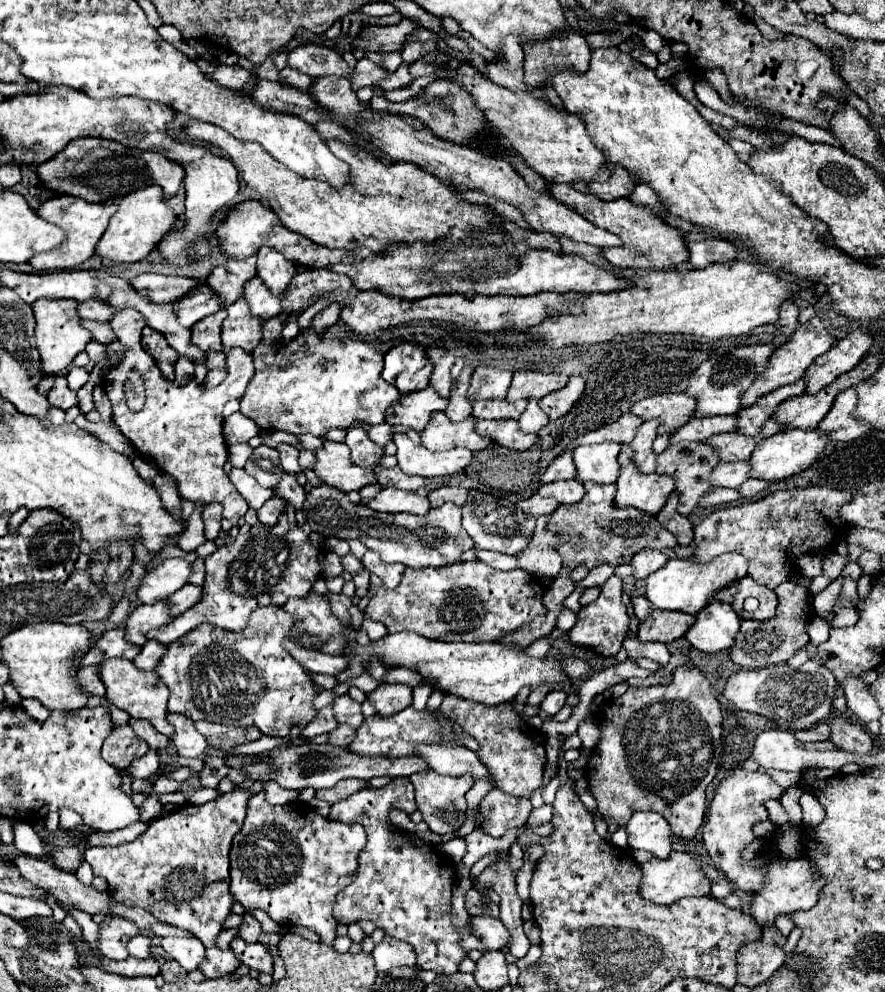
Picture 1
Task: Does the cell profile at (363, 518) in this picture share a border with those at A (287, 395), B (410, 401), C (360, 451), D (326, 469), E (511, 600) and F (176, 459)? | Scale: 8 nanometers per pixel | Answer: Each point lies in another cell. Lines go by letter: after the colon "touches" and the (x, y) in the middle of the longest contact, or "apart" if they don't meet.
A: apart
B: apart
C: apart
D: touches (335, 488)
E: touches (430, 566)
F: apart

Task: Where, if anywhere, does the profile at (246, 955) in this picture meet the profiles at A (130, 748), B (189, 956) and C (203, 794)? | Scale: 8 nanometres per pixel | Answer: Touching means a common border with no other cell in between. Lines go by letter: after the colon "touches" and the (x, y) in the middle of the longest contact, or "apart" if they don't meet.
A: apart
B: apart
C: apart

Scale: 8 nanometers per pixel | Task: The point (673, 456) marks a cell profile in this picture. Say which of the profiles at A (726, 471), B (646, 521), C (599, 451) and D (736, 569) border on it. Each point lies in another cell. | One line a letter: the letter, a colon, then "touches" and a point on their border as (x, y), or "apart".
A: touches (710, 473)
B: apart
C: apart
D: apart

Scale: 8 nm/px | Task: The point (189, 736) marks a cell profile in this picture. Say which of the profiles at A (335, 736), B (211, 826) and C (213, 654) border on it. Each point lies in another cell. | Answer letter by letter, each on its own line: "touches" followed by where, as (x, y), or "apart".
A: apart
B: apart
C: touches (182, 714)

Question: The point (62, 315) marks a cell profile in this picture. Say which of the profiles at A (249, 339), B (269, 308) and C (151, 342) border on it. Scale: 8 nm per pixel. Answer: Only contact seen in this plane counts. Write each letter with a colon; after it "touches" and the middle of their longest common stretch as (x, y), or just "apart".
A: apart
B: apart
C: apart

